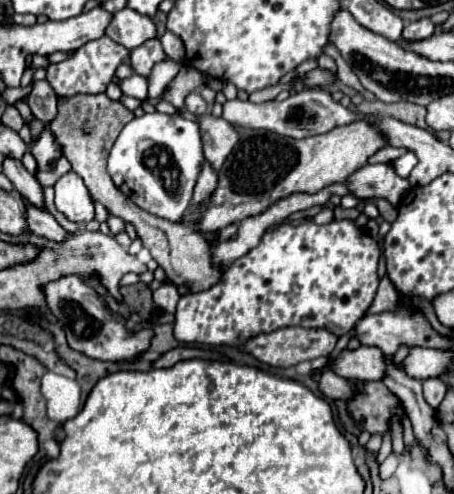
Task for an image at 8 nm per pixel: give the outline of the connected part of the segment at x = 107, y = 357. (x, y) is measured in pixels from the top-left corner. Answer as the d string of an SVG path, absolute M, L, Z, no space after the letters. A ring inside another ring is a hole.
M61 275L55 281L47 281L41 285L41 291L45 295L47 309L63 325L67 343L71 349L81 351L87 357L101 359L101 361L135 361L137 355L149 347L153 333L139 331L137 335L131 337L125 331L123 319L111 313L105 301L91 287L87 287L77 275Z

